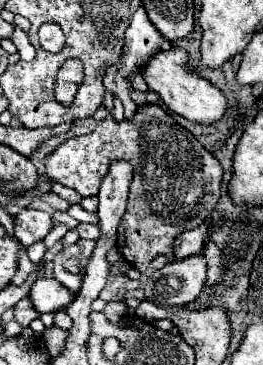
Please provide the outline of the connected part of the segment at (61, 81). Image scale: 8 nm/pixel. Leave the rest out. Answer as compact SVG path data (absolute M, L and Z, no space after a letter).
M77 58L67 60L55 78L55 100L61 100L63 106L71 104L81 82L83 82L83 64Z

